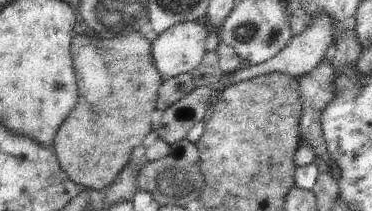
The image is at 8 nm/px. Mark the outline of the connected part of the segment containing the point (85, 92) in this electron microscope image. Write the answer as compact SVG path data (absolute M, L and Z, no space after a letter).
M127 31L110 39L73 37L71 56L77 72L77 106L59 128L52 150L61 168L77 185L103 190L119 178L131 154L149 137L151 114L163 82L154 65L152 42L142 33Z

